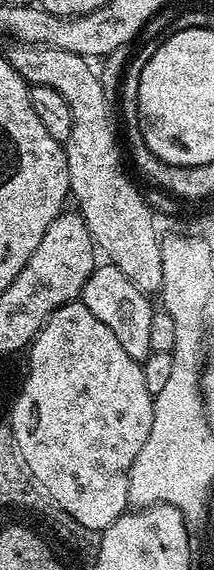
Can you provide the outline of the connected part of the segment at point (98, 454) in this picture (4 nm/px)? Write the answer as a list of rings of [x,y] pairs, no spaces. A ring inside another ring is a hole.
[[[80,301],[63,304],[61,308],[50,315],[42,325],[41,331],[33,339],[27,354],[29,354],[29,372],[25,375],[25,384],[22,386],[20,384],[17,391],[21,402],[17,405],[16,412],[17,438],[20,439],[22,451],[25,452],[27,465],[33,467],[33,471],[37,472],[41,480],[44,480],[53,503],[88,529],[104,532],[105,528],[111,526],[120,515],[125,514],[130,506],[127,477],[131,473],[131,465],[135,461],[135,457],[139,457],[139,449],[143,449],[143,441],[147,441],[147,433],[151,433],[154,395],[147,393],[147,385],[143,382],[141,363],[126,353],[123,345],[119,345],[115,333],[111,333],[111,329],[107,329],[107,325],[103,325],[103,321],[99,321],[99,317],[95,317],[95,313],[91,313],[91,309],[87,309],[87,305]]]

